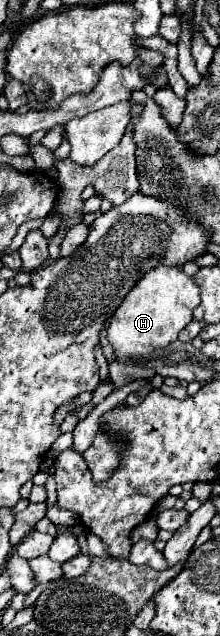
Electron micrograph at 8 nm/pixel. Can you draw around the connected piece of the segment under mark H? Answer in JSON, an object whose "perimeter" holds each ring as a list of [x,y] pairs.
{"perimeter":[[[158,265],[150,269],[130,289],[128,297],[116,309],[108,327],[108,341],[118,361],[132,365],[132,359],[148,357],[156,349],[164,349],[178,339],[178,333],[192,321],[192,311],[200,305],[200,287],[180,267]]]}

